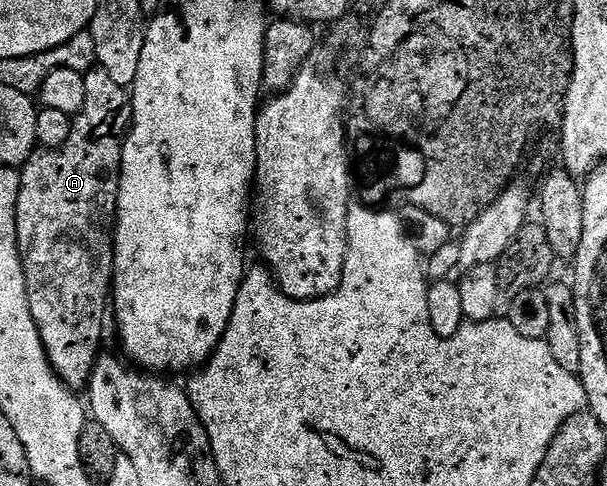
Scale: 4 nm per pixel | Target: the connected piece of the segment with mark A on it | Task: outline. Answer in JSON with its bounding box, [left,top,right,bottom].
[16,65,132,392]

